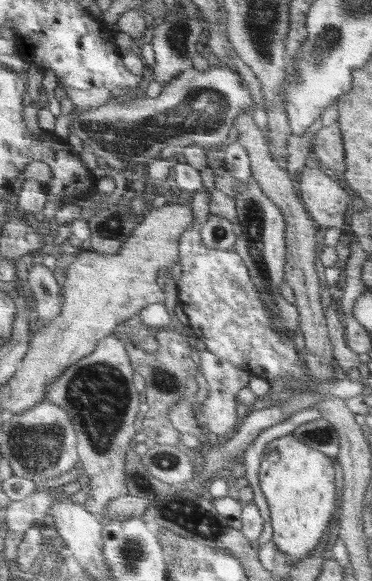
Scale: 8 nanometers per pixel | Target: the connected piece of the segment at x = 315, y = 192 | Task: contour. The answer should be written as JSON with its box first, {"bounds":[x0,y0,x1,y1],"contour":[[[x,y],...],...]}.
{"bounds":[300,167,349,230],"contour":[[[307,167],[300,177],[302,203],[315,224],[328,230],[343,226],[349,204],[347,192],[319,169]]]}

